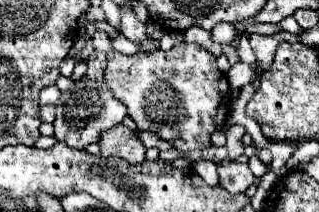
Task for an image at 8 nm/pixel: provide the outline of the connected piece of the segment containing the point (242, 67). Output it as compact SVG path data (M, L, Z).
M239 62L239 64L235 64L235 66L227 72L227 80L229 80L231 88L241 88L241 86L245 86L245 84L251 84L251 82L255 80L257 72L259 72L259 70L257 70L255 64L243 64L243 62Z

